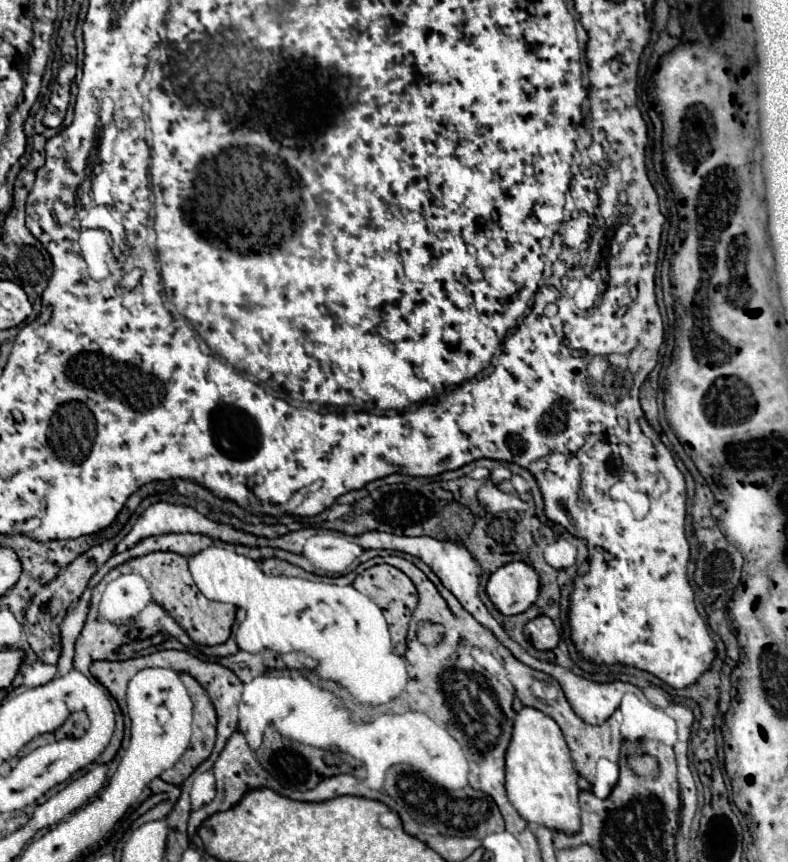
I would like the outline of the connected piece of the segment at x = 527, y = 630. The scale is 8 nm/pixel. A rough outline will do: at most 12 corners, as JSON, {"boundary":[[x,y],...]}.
{"boundary":[[538,616],[524,626],[536,650],[552,650],[558,630],[548,616]]}

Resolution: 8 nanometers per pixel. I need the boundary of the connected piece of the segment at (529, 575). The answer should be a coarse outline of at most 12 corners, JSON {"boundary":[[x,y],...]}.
{"boundary":[[524,562],[498,568],[486,586],[502,614],[538,598],[538,574]]}

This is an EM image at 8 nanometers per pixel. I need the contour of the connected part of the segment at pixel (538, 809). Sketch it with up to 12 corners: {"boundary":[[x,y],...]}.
{"boundary":[[524,706],[506,752],[508,800],[572,836],[580,792],[558,724]]}

